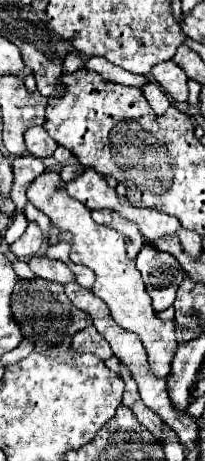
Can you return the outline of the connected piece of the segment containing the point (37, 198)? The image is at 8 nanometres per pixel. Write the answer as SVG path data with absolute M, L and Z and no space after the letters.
M53 170L43 172L27 188L27 198L37 210L41 210L51 220L51 230L49 230L49 244L51 246L59 242L61 232L71 232L71 236L73 236L71 262L83 264L95 272L97 280L95 280L95 286L91 288L93 294L109 306L109 312L119 326L123 326L129 332L135 332L141 338L141 342L149 354L149 364L151 364L153 374L157 378L169 378L171 360L173 360L175 348L177 348L175 326L171 320L159 320L157 318L157 314L151 306L151 298L145 292L141 274L135 268L135 262L129 260L129 256L125 252L123 234L119 234L113 228L95 224L91 218L91 212L85 206L81 206L81 204L75 206L75 200L67 194L65 182Z

